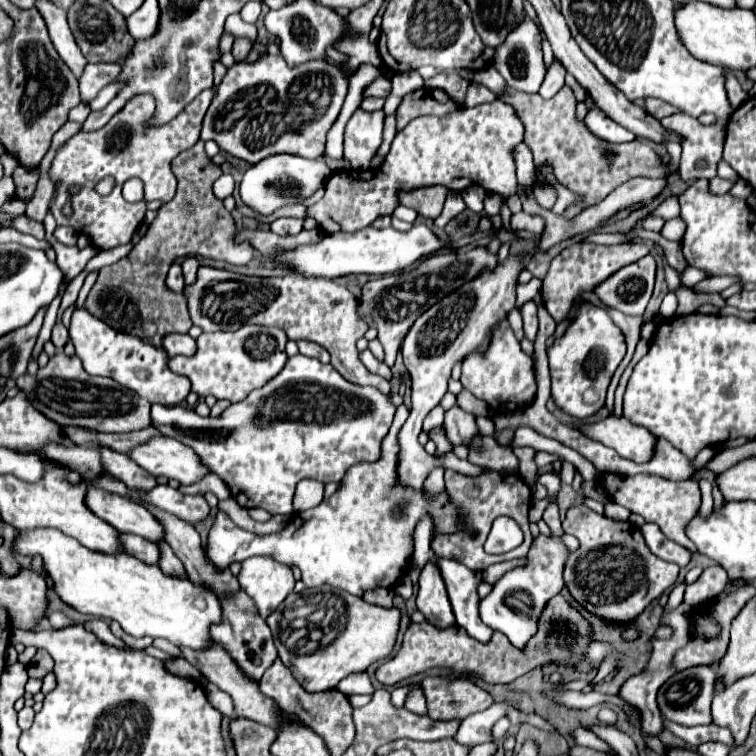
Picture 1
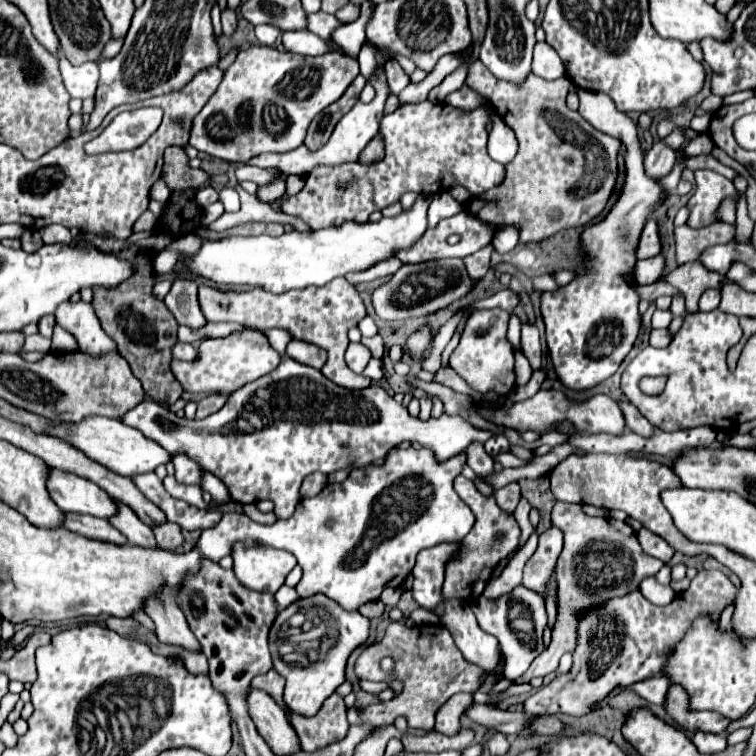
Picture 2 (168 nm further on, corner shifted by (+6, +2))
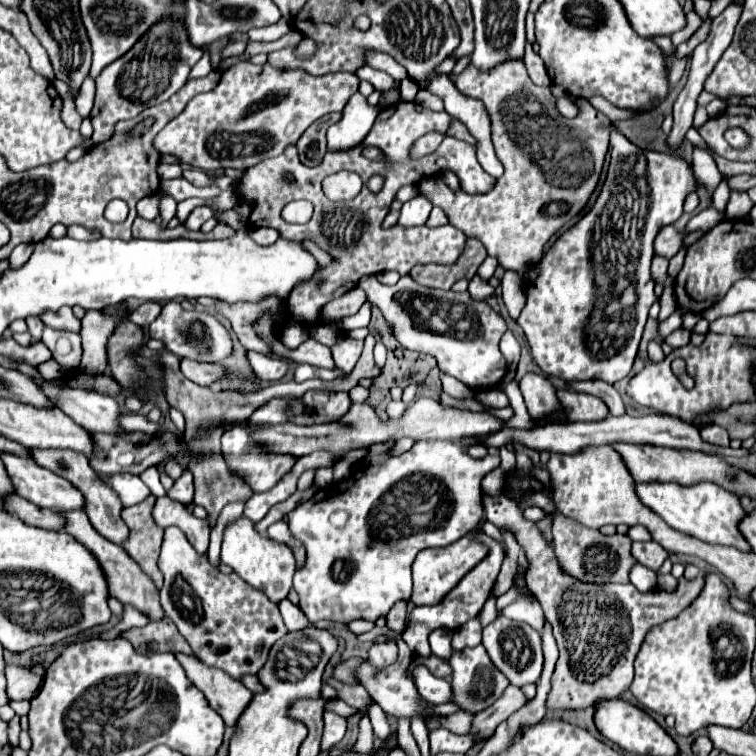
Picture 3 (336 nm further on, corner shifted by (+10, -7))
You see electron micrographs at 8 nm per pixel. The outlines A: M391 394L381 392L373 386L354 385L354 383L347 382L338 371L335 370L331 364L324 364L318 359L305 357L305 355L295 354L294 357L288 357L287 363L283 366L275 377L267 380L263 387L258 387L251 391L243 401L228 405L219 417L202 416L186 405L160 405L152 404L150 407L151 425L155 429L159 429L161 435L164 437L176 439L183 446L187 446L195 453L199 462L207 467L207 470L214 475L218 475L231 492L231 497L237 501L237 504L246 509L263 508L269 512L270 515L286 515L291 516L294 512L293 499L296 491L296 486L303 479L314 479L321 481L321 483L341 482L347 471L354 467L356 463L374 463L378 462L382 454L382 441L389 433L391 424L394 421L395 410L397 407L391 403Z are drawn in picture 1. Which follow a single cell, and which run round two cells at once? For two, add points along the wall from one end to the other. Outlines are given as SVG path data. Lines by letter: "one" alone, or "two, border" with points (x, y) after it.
A: one

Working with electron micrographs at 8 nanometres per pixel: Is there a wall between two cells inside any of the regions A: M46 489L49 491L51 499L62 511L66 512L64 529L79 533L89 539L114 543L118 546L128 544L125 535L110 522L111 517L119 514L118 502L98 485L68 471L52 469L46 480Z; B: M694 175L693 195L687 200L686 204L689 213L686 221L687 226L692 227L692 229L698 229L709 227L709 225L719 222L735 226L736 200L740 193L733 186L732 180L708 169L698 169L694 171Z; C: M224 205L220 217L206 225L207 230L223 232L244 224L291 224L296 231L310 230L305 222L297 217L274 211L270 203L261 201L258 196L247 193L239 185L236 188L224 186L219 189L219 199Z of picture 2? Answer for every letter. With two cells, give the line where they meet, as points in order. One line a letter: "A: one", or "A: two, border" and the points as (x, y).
A: two, border (66, 512), (77, 512), (109, 520)
B: two, border (735, 200), (727, 198), (720, 204), (717, 215), (721, 221)
C: two, border (236, 188), (240, 202), (239, 208), (236, 211), (224, 211)

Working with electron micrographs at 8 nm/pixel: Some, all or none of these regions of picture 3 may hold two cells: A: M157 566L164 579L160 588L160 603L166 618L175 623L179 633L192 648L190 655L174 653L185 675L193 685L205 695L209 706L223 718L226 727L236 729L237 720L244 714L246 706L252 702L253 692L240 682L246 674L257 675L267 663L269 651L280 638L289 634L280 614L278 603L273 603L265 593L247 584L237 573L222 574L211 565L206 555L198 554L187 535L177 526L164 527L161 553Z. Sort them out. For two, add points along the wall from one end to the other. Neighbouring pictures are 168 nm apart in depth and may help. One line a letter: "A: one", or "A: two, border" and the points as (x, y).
A: two, border (191, 653), (207, 665), (222, 669), (230, 676), (239, 679)

